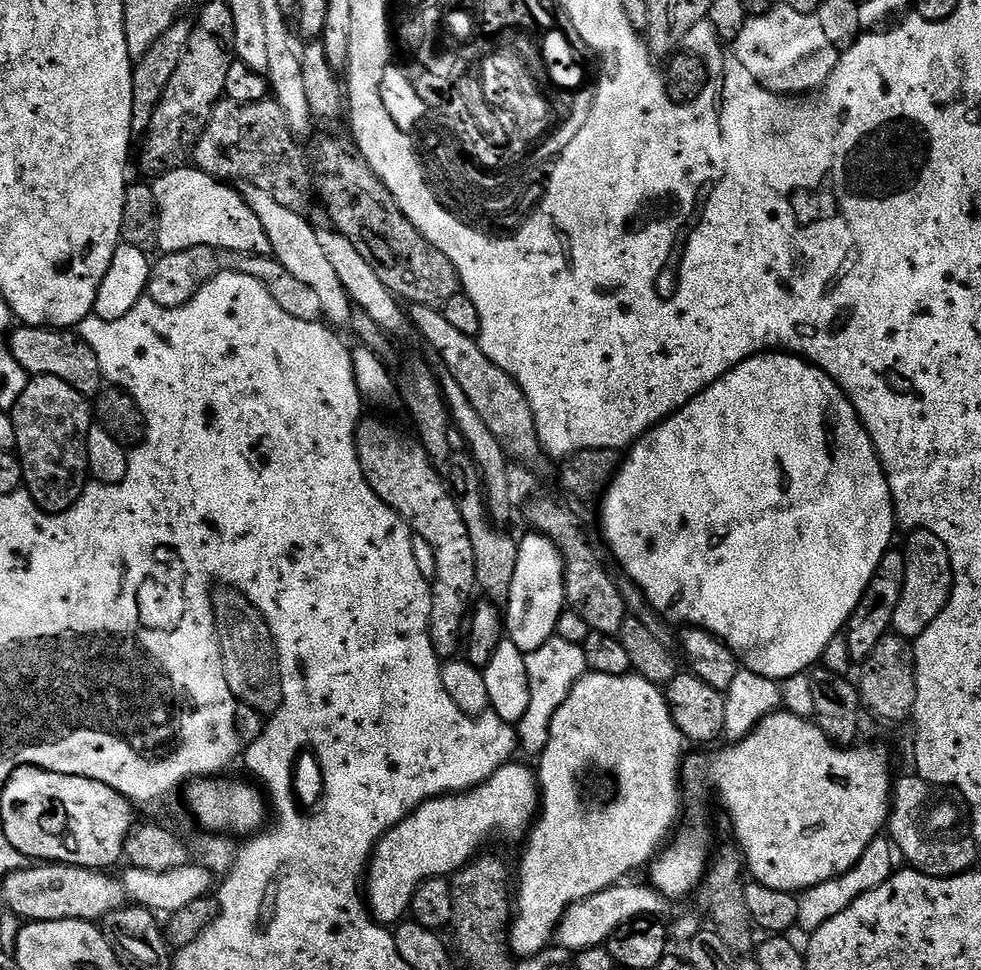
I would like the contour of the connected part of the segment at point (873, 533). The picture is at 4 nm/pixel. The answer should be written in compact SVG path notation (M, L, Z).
M783 350L761 352L758 356L743 360L738 366L734 366L734 370L730 370L722 378L718 378L713 382L709 388L703 388L690 403L672 413L667 420L660 421L656 427L649 430L649 432L645 432L635 444L627 449L612 484L609 485L607 492L602 497L600 506L600 524L604 527L604 540L608 543L612 556L624 567L623 575L636 583L640 591L643 592L644 598L648 601L648 606L653 612L659 614L665 621L671 622L673 620L676 626L705 628L707 632L717 636L723 644L730 646L730 650L738 657L745 669L777 682L783 682L791 676L807 673L823 657L826 646L830 646L832 639L845 631L848 619L852 617L852 612L858 606L866 586L870 586L870 578L874 578L874 570L878 570L878 562L882 562L882 558L893 547L892 535L895 534L896 528L898 529L896 507L892 504L892 495L890 494L890 486L888 485L884 468L880 465L874 442L870 438L868 431L864 429L864 424L860 421L860 416L848 400L847 394L836 385L834 378L827 376L821 368Z

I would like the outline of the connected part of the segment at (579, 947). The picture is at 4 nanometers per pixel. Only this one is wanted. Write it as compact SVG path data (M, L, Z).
M621 882L612 885L611 888L602 890L590 898L580 900L577 904L571 904L564 917L556 927L555 943L564 948L570 954L577 954L586 951L588 948L596 948L600 945L607 945L608 939L617 932L623 924L631 920L641 918L660 918L665 914L665 897L661 896L655 888L644 884L628 884L632 882Z

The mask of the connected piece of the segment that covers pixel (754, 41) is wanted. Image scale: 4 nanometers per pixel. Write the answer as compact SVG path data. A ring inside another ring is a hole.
M783 6L745 19L734 48L734 59L742 62L761 86L781 94L815 93L840 61L840 52L827 40L815 16L798 14L798 10Z

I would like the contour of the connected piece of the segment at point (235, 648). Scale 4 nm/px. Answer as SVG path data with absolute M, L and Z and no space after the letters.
M220 586L210 596L210 616L216 619L216 628L220 631L218 645L222 654L222 670L226 674L226 686L230 686L232 697L237 702L250 706L262 714L275 714L282 702L282 678L280 677L280 659L276 653L276 643L272 637L266 618L253 604L237 592L236 589Z

